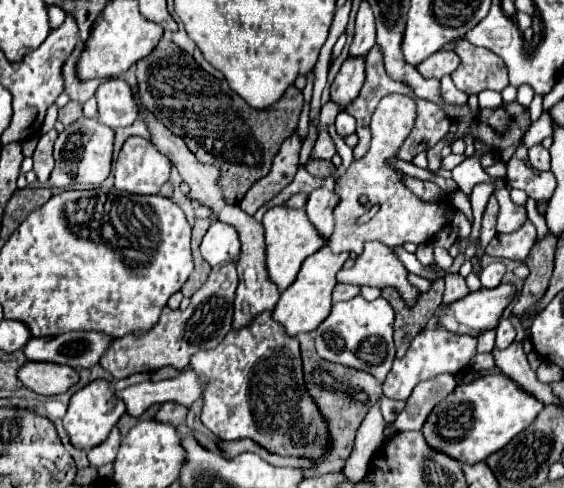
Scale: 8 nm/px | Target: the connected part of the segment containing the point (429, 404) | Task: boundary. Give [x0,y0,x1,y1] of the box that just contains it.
[387,373,457,431]

